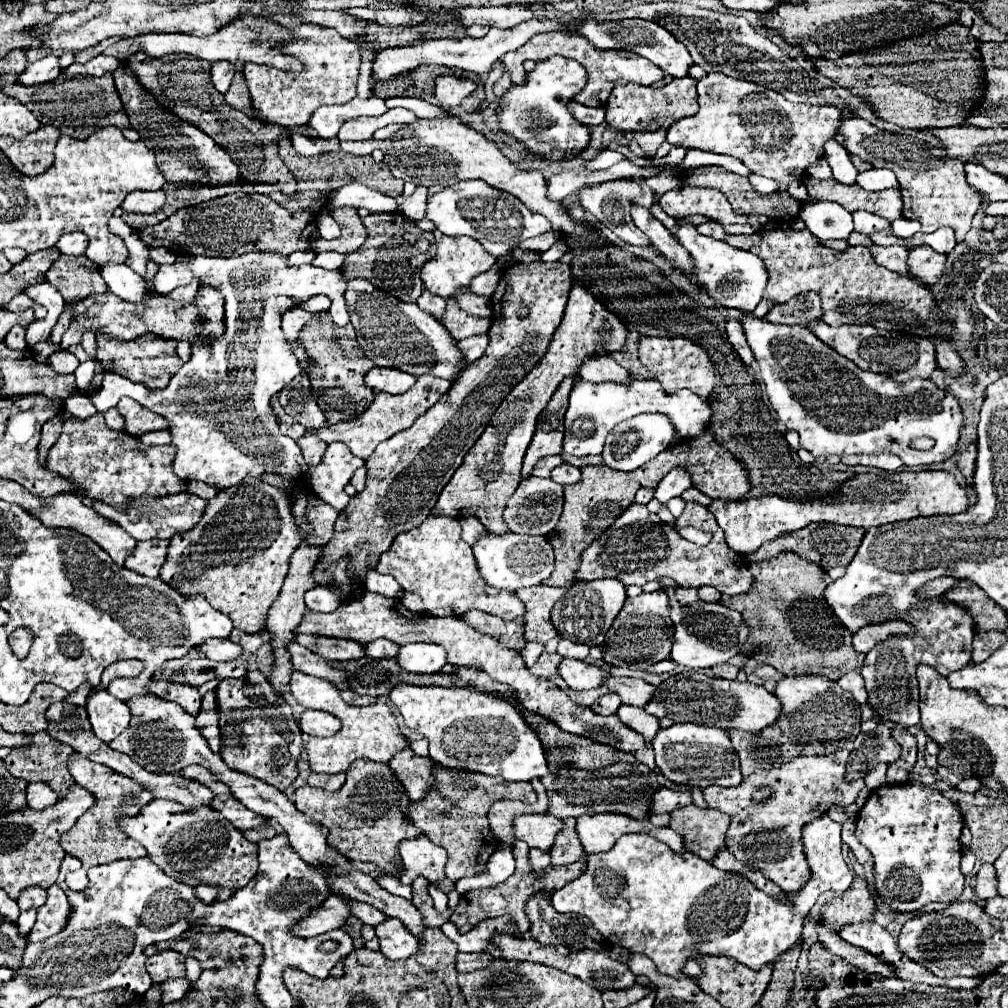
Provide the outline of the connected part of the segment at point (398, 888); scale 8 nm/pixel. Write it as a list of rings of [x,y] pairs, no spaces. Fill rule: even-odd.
[[[384,876],[376,879],[378,884],[389,891],[390,893],[412,900],[412,887],[410,885],[403,885],[394,876]]]

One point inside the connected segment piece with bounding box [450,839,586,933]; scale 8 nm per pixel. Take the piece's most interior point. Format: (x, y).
(509, 898)

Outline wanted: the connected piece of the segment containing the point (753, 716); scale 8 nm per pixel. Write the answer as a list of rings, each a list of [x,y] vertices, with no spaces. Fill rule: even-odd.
[[[700,671],[680,673],[678,681],[676,675],[662,681],[656,689],[652,701],[644,707],[654,717],[670,717],[674,723],[696,723],[706,727],[720,727],[720,729],[740,729],[758,733],[776,723],[782,705],[774,693],[766,691],[760,685],[750,681],[728,681],[718,677],[708,677]]]

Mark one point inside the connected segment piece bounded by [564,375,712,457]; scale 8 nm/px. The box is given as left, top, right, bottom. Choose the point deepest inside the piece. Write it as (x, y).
(595, 409)

